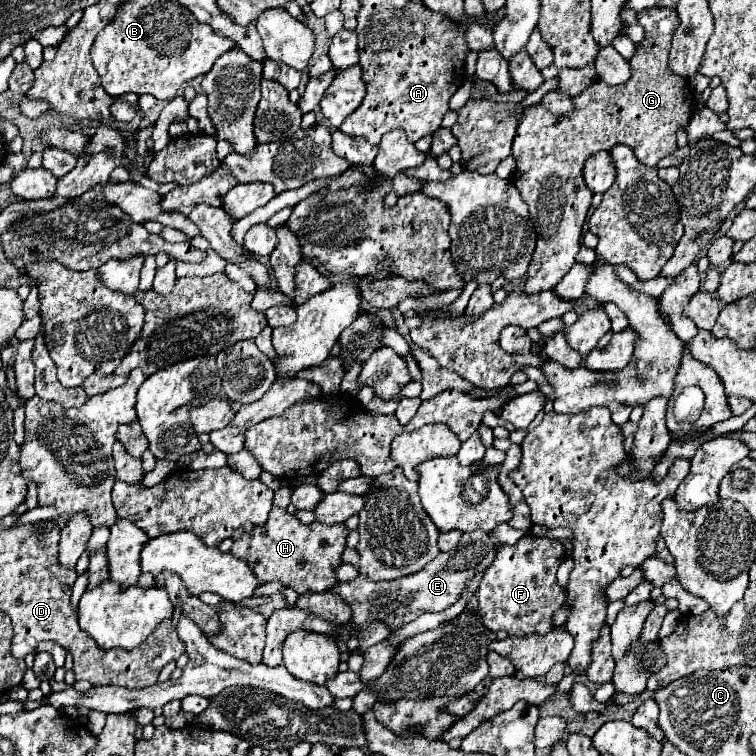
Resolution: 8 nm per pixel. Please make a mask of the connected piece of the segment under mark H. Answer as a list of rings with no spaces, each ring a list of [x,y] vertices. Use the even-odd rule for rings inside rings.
[[[272,508],[268,522],[264,526],[256,526],[252,532],[244,532],[238,540],[234,540],[230,554],[246,560],[260,584],[280,582],[296,590],[298,594],[324,592],[338,582],[336,570],[342,564],[346,536],[348,528],[344,524],[332,526],[324,526],[320,522],[302,524],[296,516],[288,514],[286,510]]]

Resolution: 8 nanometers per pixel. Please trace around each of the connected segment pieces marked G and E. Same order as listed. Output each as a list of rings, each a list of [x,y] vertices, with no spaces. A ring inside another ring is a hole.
[[[646,8],[638,12],[638,22],[644,26],[644,40],[638,44],[636,54],[630,60],[632,76],[622,86],[608,86],[602,80],[596,80],[588,86],[588,92],[584,96],[576,96],[576,112],[572,118],[558,118],[546,112],[540,104],[530,106],[524,116],[520,118],[520,126],[514,136],[512,156],[516,160],[516,172],[514,172],[514,186],[520,190],[522,200],[530,208],[532,222],[538,228],[538,246],[534,250],[534,258],[530,262],[526,282],[524,282],[524,294],[536,294],[542,290],[552,290],[576,264],[576,254],[580,250],[580,232],[582,224],[586,220],[586,212],[592,202],[592,192],[584,188],[580,178],[580,168],[588,156],[600,150],[610,150],[614,144],[626,144],[632,148],[640,164],[656,166],[660,158],[672,154],[676,150],[676,130],[680,126],[688,126],[692,110],[694,110],[694,94],[688,84],[688,80],[680,80],[668,72],[668,52],[670,52],[670,40],[672,32],[676,30],[678,16],[676,10],[668,8]]]
[[[466,532],[452,552],[442,552],[414,576],[404,576],[390,582],[372,582],[368,576],[358,574],[352,582],[338,582],[330,592],[352,606],[354,618],[351,622],[354,624],[360,626],[366,620],[384,620],[392,630],[398,630],[424,612],[440,612],[452,606],[462,594],[466,580],[492,564],[498,546],[500,542],[486,532]]]

